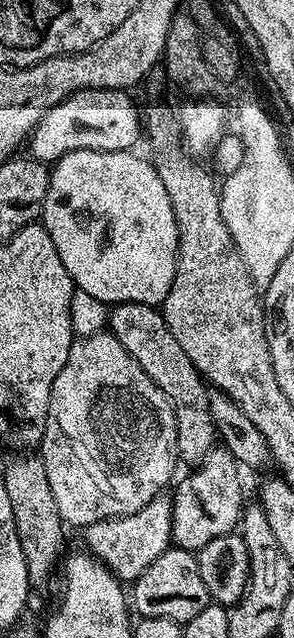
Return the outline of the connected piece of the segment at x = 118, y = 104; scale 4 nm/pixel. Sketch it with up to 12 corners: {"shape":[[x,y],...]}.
{"shape":[[82,89],[40,119],[33,160],[127,151],[140,115],[129,92]]}

